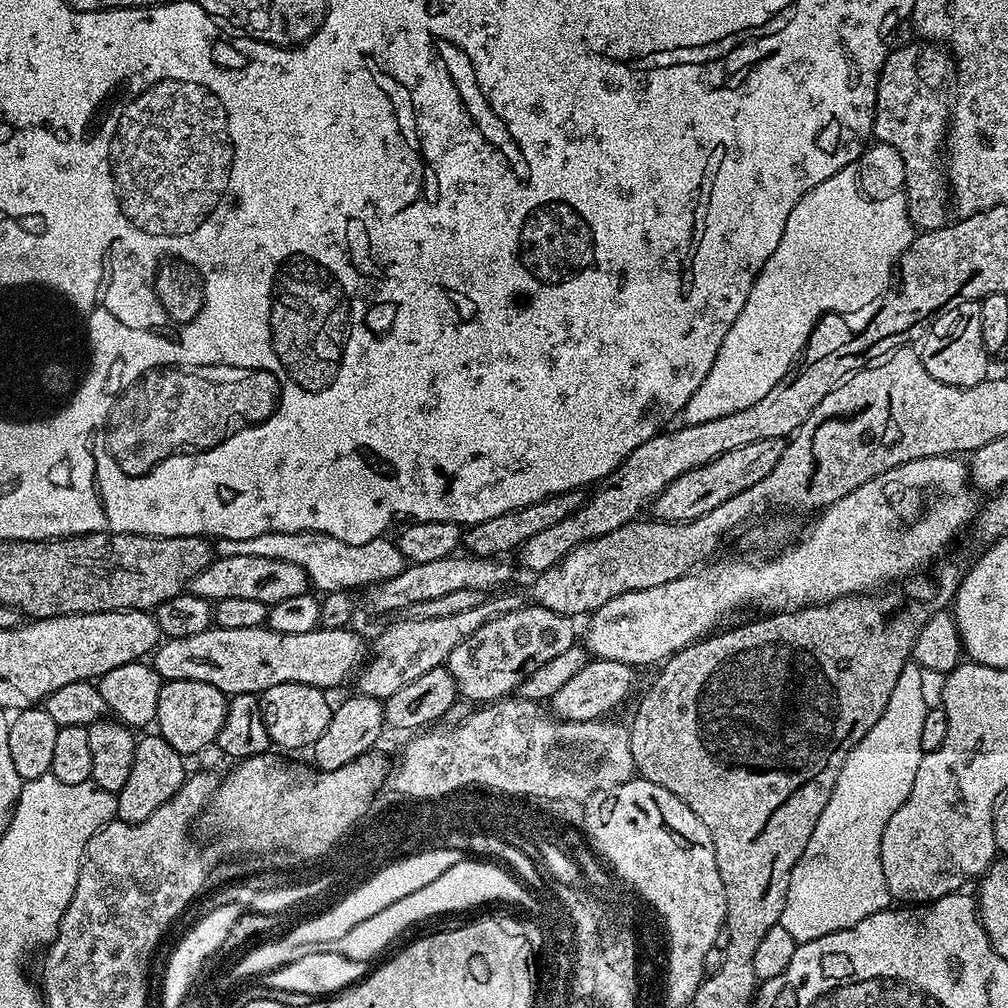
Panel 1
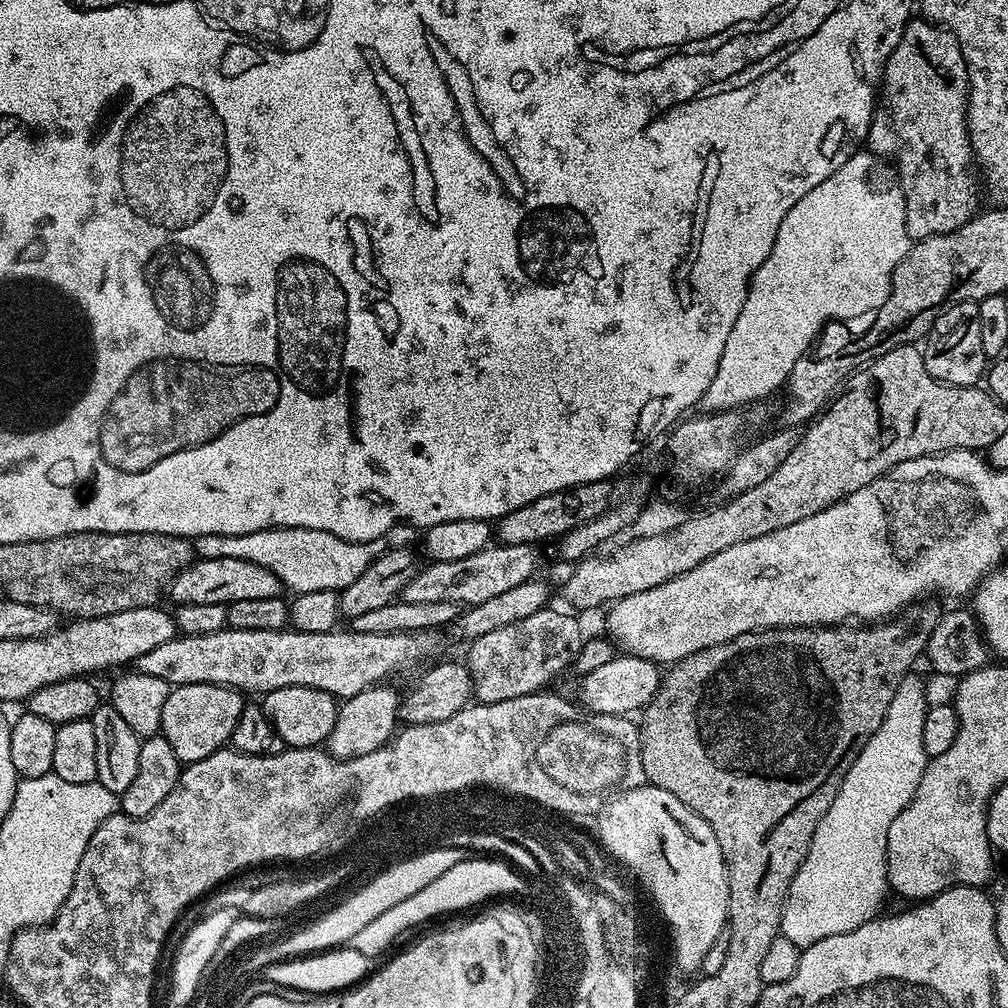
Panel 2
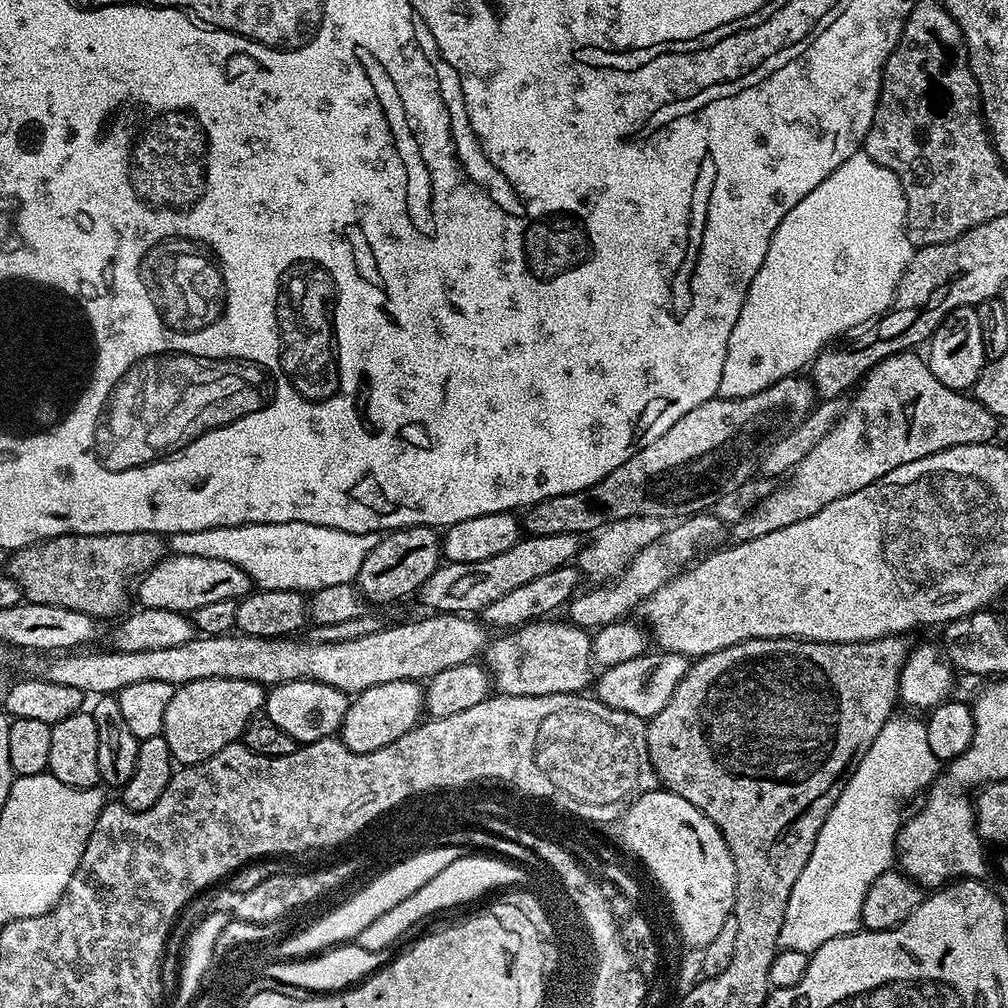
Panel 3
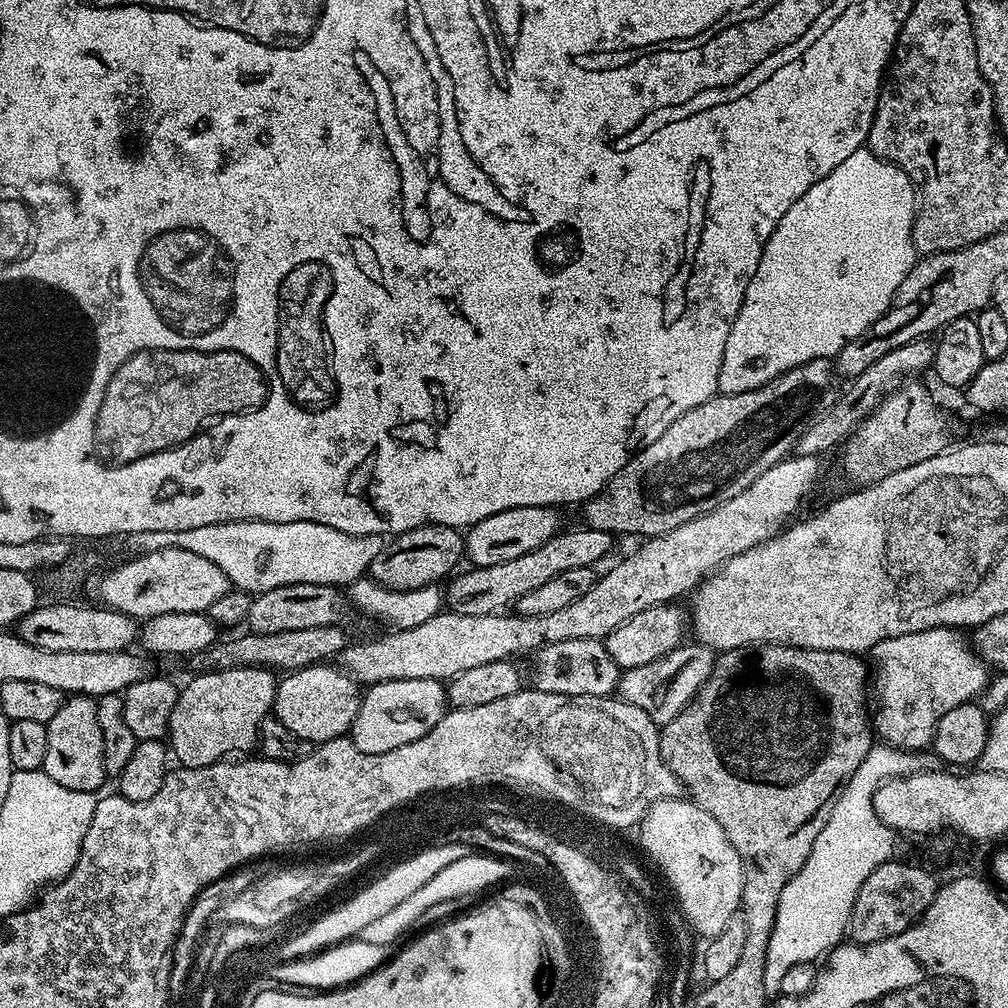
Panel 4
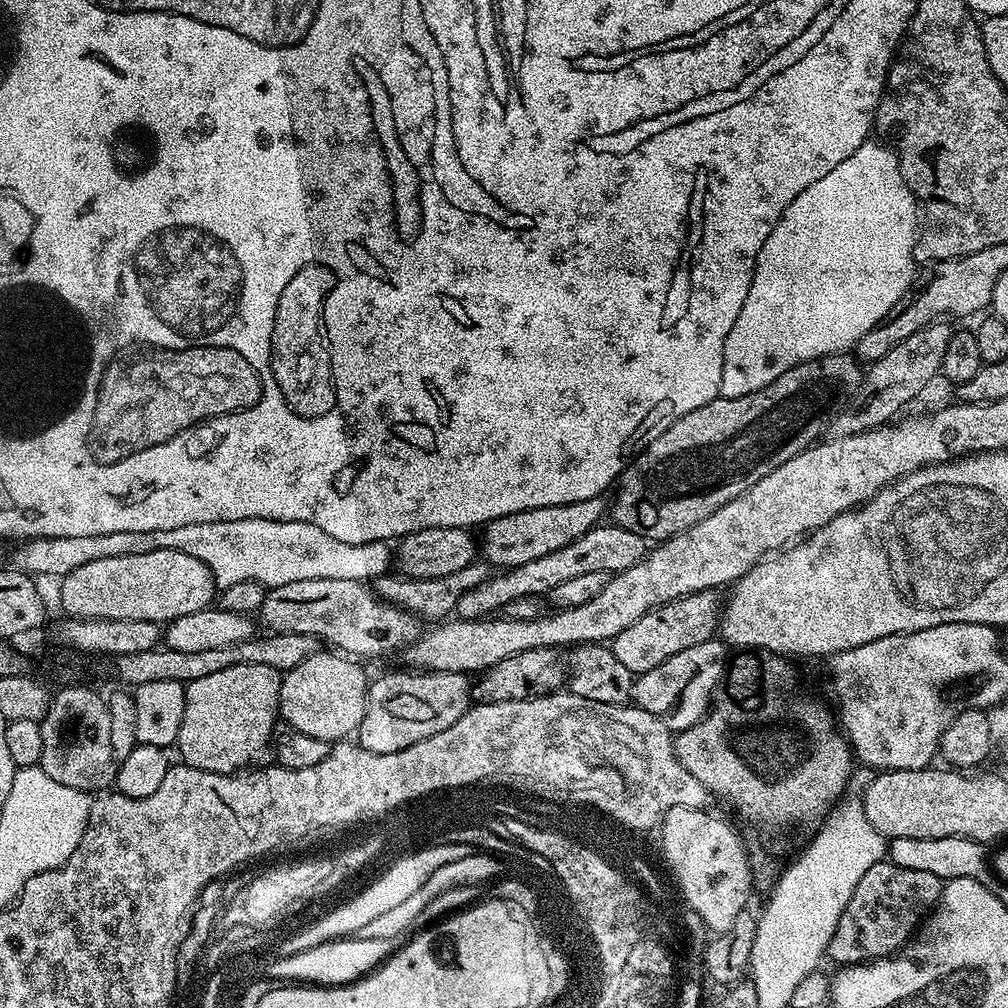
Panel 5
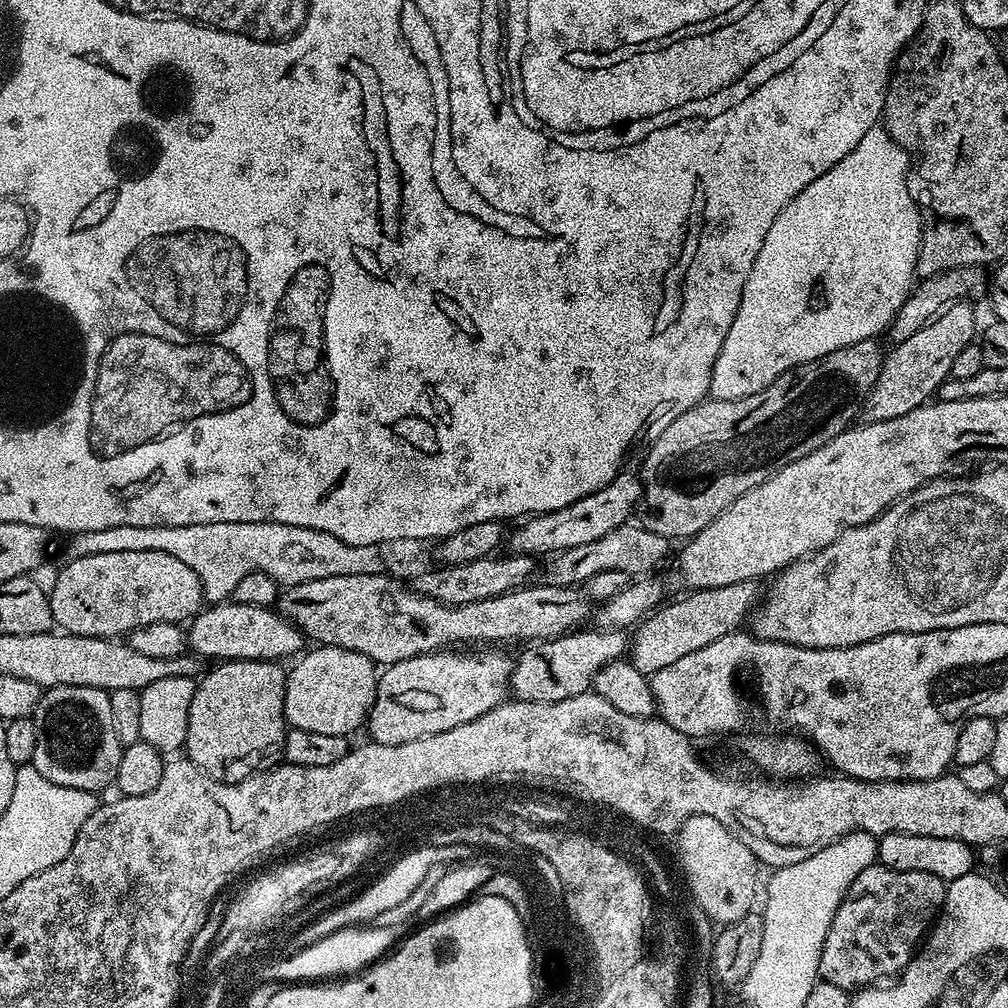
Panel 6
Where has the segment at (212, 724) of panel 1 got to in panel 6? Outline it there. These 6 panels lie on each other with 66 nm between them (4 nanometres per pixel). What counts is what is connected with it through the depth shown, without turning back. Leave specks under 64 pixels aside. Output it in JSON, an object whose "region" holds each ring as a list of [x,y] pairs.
{"region":[[[226,660],[209,667],[212,669],[208,673],[205,671],[199,677],[194,690],[194,699],[190,702],[190,726],[186,726],[186,742],[183,751],[186,753],[187,759],[191,760],[194,766],[198,766],[210,778],[214,778],[223,784],[237,784],[256,772],[267,772],[268,769],[277,767],[284,760],[284,733],[286,731],[284,695],[286,694],[288,677],[285,669],[283,667],[280,669],[280,667],[279,663],[271,660]]]}

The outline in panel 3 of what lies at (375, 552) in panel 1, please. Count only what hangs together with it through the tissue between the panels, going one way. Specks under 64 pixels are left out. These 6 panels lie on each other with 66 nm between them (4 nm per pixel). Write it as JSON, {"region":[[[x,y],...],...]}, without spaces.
{"region":[[[278,522],[277,524],[239,524],[238,526],[218,526],[210,530],[194,530],[193,532],[174,532],[167,537],[166,548],[169,553],[178,556],[193,556],[194,558],[222,558],[226,562],[234,562],[247,576],[252,579],[253,585],[260,590],[294,590],[311,594],[322,590],[326,586],[338,586],[339,584],[353,583],[359,577],[362,570],[362,562],[366,562],[366,554],[370,554],[374,543],[373,533],[350,534],[346,530],[334,530],[330,526],[314,526],[306,522]]]}

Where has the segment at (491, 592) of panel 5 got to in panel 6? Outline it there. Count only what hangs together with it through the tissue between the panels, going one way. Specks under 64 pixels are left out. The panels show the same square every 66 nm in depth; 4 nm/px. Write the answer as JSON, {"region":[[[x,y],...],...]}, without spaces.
{"region":[[[629,522],[618,526],[618,530],[610,530],[610,534],[594,542],[574,546],[574,550],[555,553],[547,561],[548,569],[545,570],[542,580],[545,584],[570,588],[584,585],[587,580],[594,578],[594,574],[602,574],[602,570],[622,570],[629,574],[652,574],[655,573],[652,571],[667,558],[668,548],[670,548],[670,541],[664,536],[654,534],[639,523]]]}

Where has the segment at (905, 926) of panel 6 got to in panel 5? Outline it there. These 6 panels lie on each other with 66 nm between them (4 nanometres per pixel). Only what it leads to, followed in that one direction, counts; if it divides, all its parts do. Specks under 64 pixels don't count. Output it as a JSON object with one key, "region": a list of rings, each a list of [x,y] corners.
{"region":[[[889,862],[870,866],[858,886],[854,886],[846,910],[842,910],[842,918],[828,943],[827,955],[830,960],[832,956],[836,966],[847,966],[882,960],[899,952],[936,907],[941,891],[942,881],[934,874],[903,869]]]}

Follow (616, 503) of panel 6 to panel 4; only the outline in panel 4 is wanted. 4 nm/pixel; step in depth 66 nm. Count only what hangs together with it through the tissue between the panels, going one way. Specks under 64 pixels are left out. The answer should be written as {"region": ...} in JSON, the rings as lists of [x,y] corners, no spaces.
{"region":[[[522,506],[514,510],[498,510],[498,514],[482,518],[482,522],[473,524],[463,533],[467,563],[473,568],[498,566],[498,562],[510,562],[522,554],[530,554],[530,550],[538,550],[542,542],[550,542],[550,538],[561,531],[560,516],[556,512],[559,511],[555,507]]]}

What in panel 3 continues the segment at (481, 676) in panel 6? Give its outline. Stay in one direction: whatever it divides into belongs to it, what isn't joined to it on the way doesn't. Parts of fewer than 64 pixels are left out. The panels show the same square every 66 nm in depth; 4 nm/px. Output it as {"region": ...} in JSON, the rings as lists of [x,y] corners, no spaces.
{"region":[[[417,681],[382,682],[382,686],[370,686],[370,690],[351,697],[338,738],[358,754],[382,750],[382,746],[390,746],[390,742],[415,728],[424,715],[424,688]]]}

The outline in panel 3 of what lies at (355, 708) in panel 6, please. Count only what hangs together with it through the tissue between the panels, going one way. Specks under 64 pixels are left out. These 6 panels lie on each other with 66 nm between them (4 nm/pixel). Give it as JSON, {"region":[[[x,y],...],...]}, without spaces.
{"region":[[[295,680],[269,687],[262,712],[270,718],[270,722],[274,722],[274,726],[286,730],[286,734],[290,734],[297,745],[302,745],[318,742],[327,736],[336,736],[346,718],[349,703],[349,693],[334,686],[313,680]]]}

